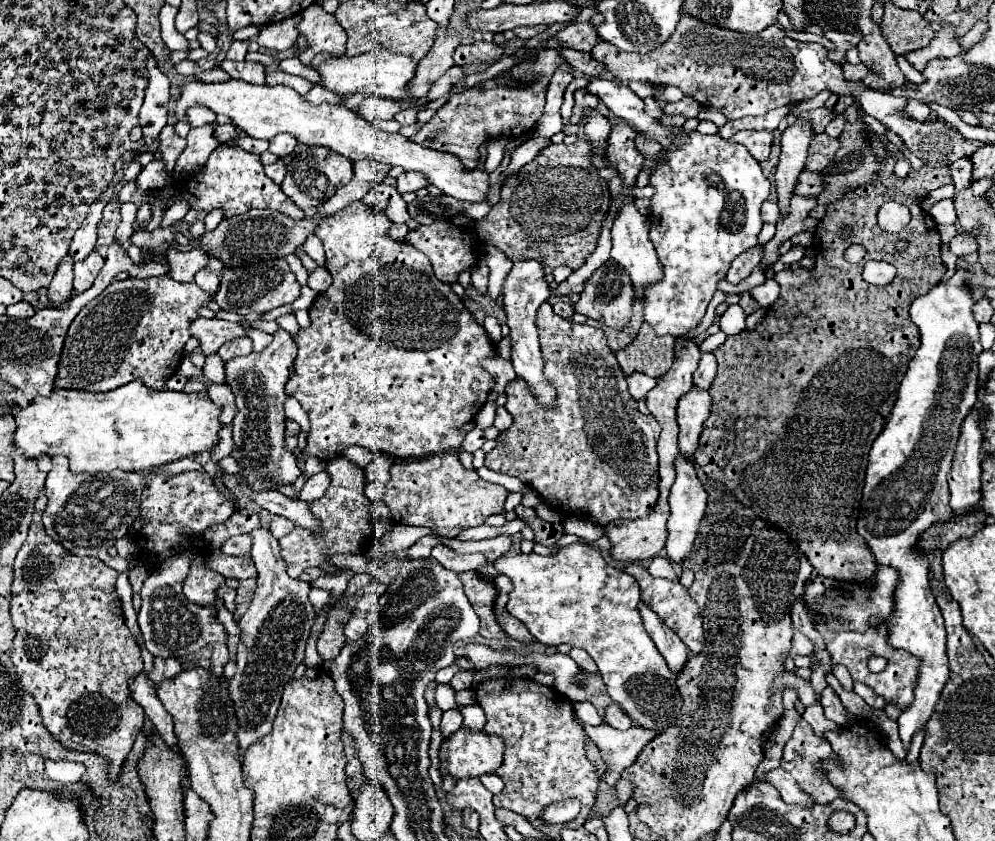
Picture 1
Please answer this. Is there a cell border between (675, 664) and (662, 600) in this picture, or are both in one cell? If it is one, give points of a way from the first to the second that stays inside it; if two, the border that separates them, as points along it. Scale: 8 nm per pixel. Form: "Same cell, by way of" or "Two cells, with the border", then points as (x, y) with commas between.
Two cells, with the border (640, 602), (647, 603), (657, 613), (658, 618), (661, 618), (666, 626), (669, 626), (679, 635), (681, 641), (687, 646), (688, 652)

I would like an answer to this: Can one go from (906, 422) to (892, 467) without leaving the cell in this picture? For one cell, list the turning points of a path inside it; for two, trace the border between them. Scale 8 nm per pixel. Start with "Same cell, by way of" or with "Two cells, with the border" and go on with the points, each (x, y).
Same cell, by way of (892, 442)

